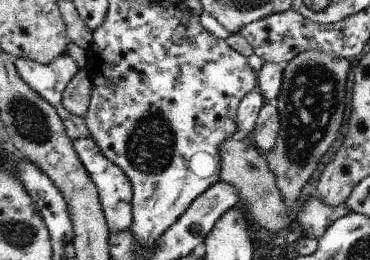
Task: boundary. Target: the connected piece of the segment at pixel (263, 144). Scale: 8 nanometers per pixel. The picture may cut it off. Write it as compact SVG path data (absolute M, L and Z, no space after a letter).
M265 102L260 109L251 142L262 151L272 151L280 131L280 114L275 102Z

